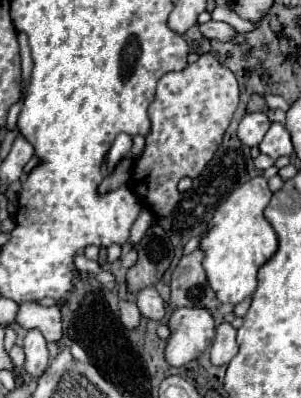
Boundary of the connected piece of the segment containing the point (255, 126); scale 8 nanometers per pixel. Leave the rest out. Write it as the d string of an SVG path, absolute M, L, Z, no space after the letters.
M247 113L243 117L243 121L239 123L237 137L243 141L243 145L257 147L263 141L269 125L271 125L271 121L267 119L265 113Z

